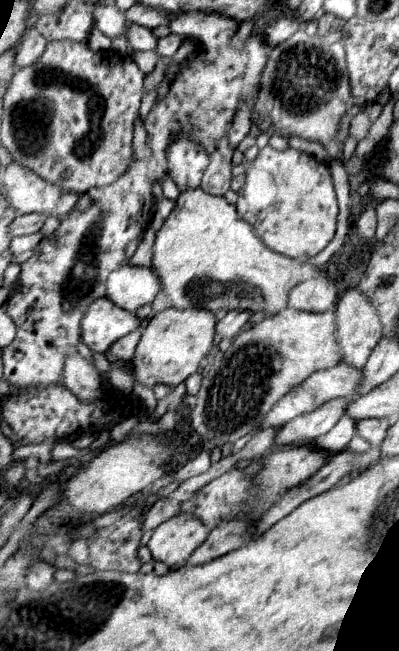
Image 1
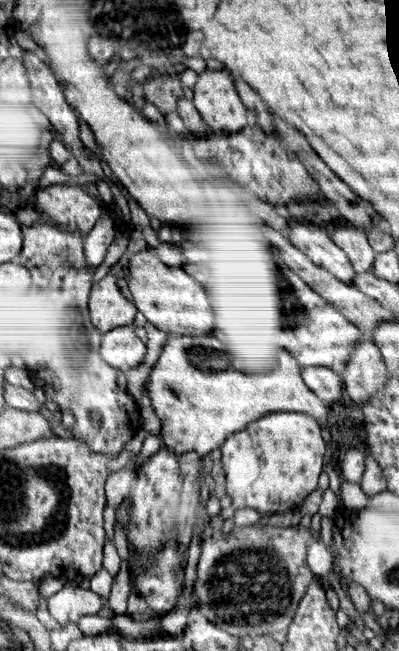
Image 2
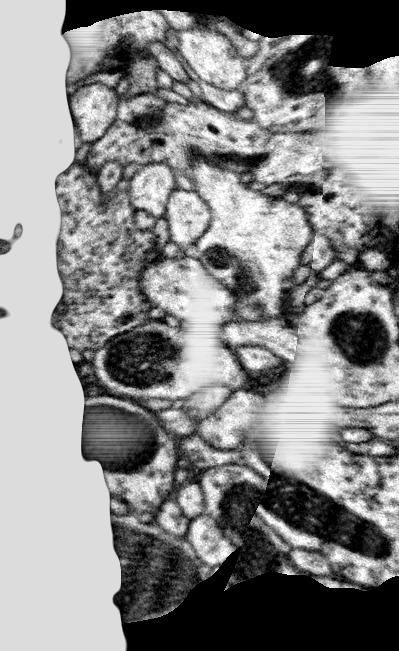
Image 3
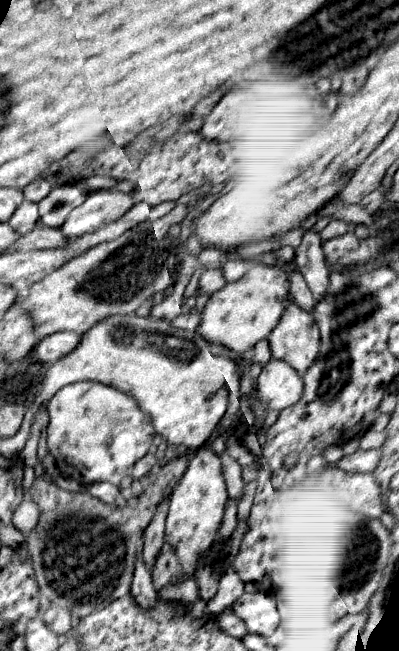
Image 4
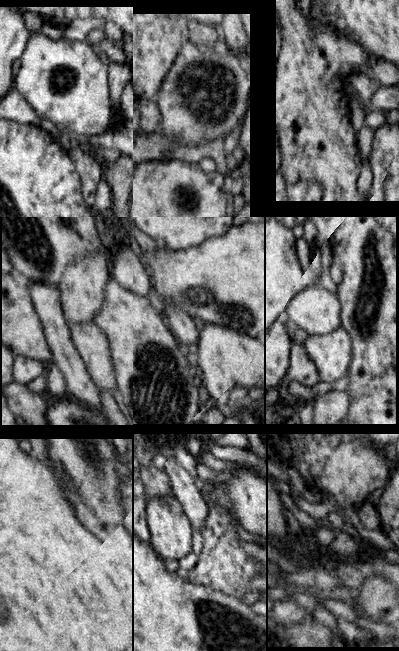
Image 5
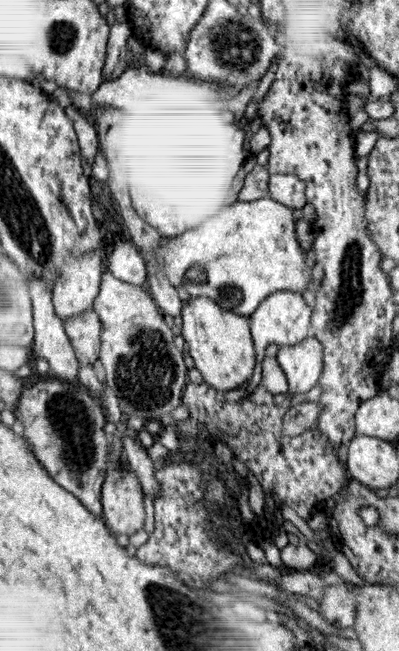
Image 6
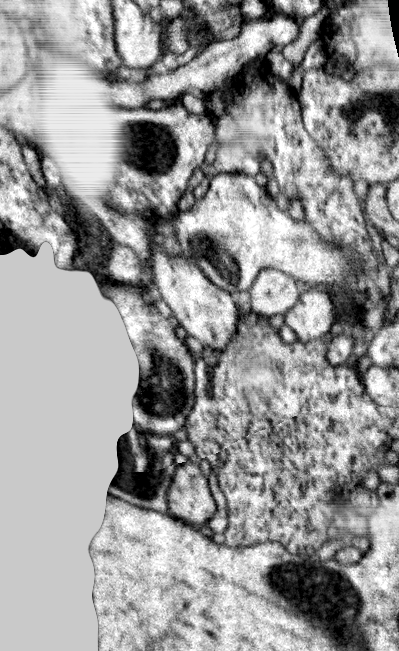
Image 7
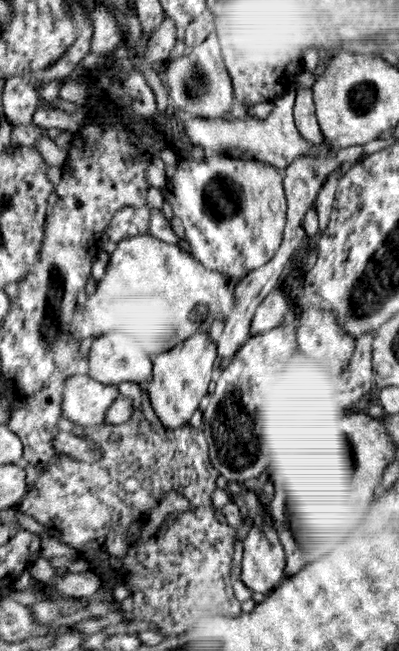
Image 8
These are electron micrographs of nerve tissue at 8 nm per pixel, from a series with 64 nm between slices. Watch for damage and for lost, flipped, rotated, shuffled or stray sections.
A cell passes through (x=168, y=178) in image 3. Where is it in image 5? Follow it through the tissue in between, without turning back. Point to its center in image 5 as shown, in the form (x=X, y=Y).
(x=333, y=353)

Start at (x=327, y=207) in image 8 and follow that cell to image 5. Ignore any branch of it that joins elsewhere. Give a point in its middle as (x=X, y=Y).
(x=90, y=173)

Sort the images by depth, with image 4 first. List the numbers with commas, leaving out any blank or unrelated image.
4, 2, 1, 5, 6, 8, 3, 7

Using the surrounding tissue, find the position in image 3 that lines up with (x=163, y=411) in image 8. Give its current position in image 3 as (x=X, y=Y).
(x=149, y=274)

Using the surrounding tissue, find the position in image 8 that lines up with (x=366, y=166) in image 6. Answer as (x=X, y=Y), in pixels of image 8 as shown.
(x=55, y=180)

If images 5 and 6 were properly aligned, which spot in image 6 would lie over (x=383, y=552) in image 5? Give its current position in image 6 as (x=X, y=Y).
(x=331, y=560)

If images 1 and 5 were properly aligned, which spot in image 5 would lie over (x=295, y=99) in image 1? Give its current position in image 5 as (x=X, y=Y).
(x=205, y=116)

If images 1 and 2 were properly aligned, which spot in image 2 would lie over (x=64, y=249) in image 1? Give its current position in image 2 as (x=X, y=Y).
(x=51, y=374)

